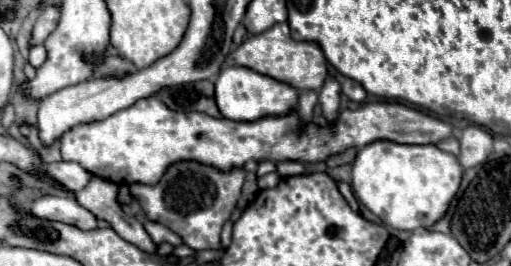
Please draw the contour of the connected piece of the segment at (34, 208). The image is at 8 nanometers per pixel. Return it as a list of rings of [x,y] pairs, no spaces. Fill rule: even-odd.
[[[47,195],[35,199],[25,213],[47,221],[61,221],[79,229],[95,229],[95,215],[81,207],[73,195]]]

